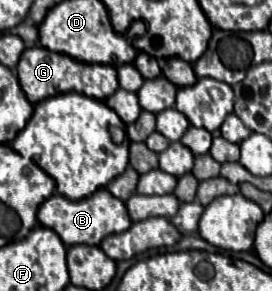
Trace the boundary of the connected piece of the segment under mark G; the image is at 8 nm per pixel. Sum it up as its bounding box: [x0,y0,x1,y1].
[16,46,119,104]

